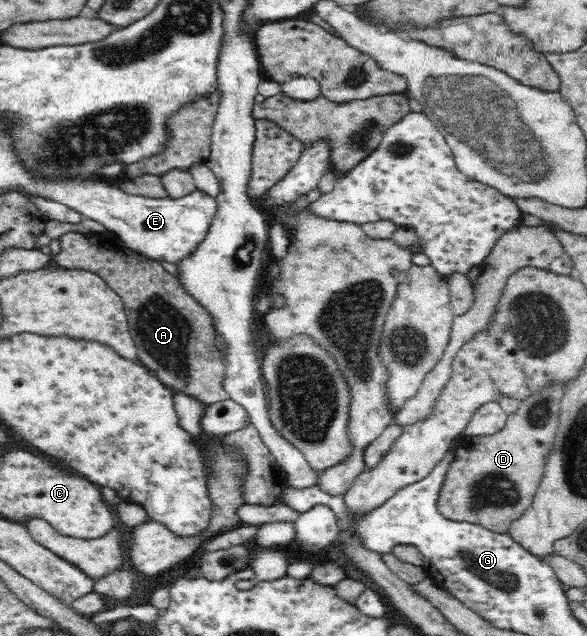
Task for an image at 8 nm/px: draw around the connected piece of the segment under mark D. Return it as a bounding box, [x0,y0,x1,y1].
[440,379,569,534]

